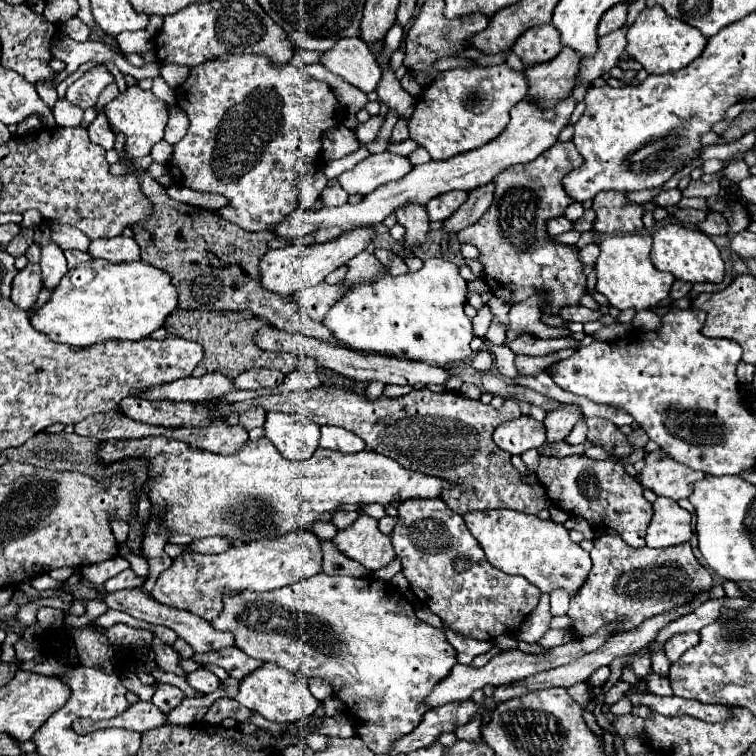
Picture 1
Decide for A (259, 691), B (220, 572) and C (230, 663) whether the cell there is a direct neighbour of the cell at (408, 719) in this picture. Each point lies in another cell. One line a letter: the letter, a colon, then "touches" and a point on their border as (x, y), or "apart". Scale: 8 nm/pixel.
A: touches (286, 669)
B: touches (260, 591)
C: touches (247, 653)

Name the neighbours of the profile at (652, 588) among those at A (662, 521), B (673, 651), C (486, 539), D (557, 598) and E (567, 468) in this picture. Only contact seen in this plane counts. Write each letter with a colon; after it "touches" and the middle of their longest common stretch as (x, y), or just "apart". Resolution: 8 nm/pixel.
A: touches (667, 546)
B: apart
C: touches (587, 575)
D: touches (568, 605)
E: touches (629, 545)

